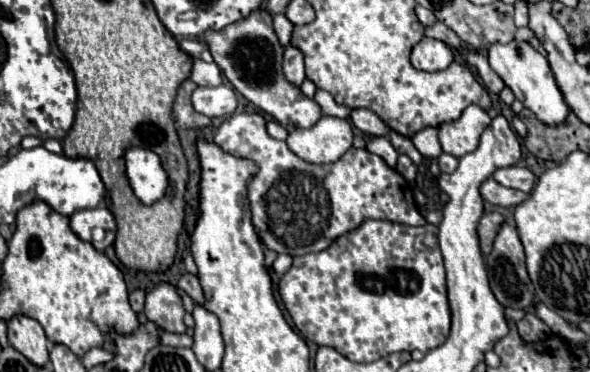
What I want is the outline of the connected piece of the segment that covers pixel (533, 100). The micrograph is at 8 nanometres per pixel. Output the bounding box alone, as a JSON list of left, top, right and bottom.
[488,41,570,125]

